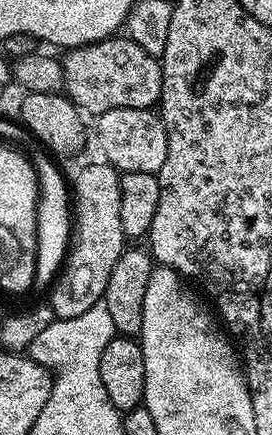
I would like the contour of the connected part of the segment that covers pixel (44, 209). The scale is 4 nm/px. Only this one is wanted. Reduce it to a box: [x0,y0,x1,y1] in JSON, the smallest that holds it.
[30,152,72,290]

